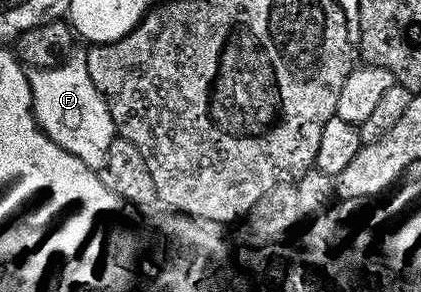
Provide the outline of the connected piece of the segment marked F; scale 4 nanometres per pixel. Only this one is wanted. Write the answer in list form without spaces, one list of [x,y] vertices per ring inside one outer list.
[[[84,57],[72,58],[62,61],[60,66],[37,68],[29,74],[33,114],[43,133],[55,140],[55,144],[79,156],[79,160],[83,160],[91,169],[100,171],[105,164],[107,148],[111,148],[115,137],[111,112],[105,97],[97,91],[87,72]]]

